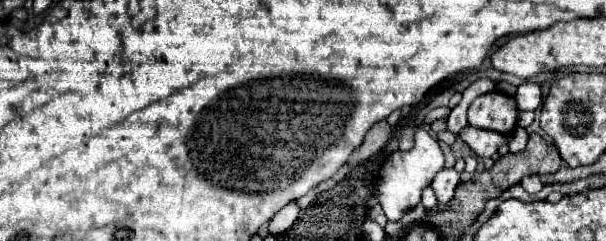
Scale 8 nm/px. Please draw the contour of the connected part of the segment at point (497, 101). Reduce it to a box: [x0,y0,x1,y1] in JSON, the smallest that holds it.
[468,91,518,133]

